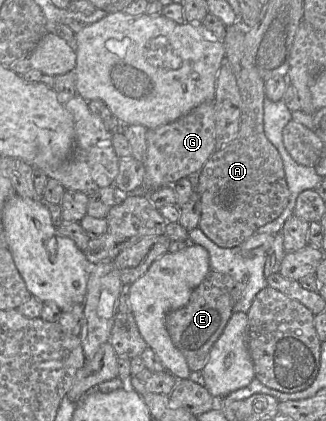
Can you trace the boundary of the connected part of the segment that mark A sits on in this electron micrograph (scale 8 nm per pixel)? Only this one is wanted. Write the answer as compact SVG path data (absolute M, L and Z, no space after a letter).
M238 19L226 27L222 41L226 61L231 65L241 96L239 132L228 145L210 156L201 169L196 186L201 199L199 228L222 248L240 246L258 228L277 219L290 197L281 156L264 133L264 80L249 60L245 47L246 27Z

